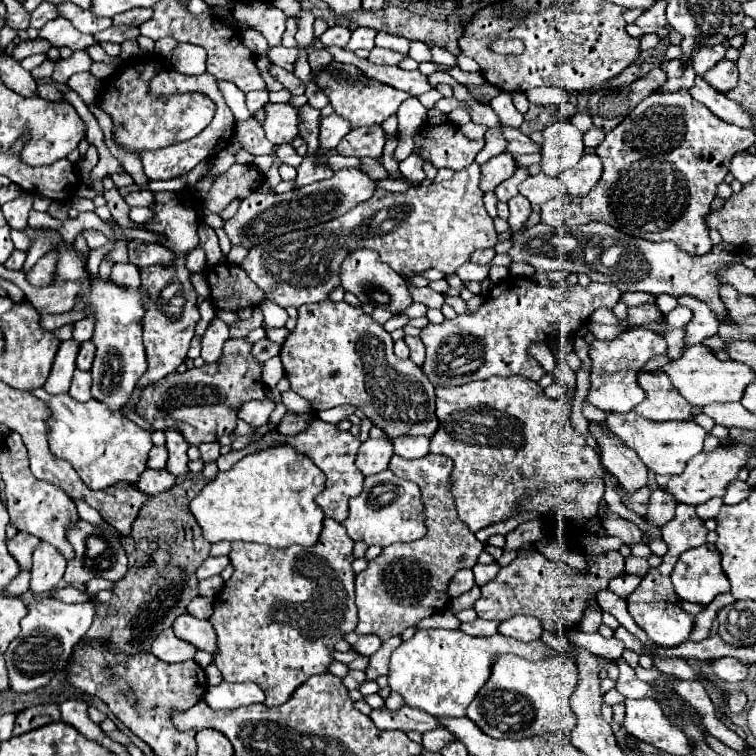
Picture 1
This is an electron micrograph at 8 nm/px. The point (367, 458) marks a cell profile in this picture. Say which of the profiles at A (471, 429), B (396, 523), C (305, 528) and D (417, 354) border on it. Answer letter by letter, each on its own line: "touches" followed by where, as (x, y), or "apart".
A: apart
B: touches (376, 473)
C: apart
D: apart

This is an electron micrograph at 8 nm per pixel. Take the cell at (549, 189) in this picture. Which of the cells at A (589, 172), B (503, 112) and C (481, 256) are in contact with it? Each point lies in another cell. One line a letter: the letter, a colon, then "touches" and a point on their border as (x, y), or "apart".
A: touches (562, 184)
B: apart
C: apart

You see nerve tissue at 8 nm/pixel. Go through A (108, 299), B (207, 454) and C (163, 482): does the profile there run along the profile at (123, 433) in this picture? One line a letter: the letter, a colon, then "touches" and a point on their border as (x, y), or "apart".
A: touches (106, 405)
B: apart
C: touches (141, 477)

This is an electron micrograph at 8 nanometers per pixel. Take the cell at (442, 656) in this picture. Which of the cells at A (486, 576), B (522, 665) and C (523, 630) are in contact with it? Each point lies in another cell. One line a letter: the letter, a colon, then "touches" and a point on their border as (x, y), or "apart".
A: apart
B: touches (496, 660)
C: touches (517, 639)

